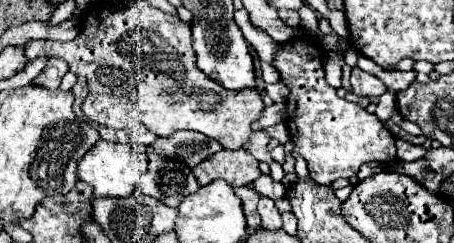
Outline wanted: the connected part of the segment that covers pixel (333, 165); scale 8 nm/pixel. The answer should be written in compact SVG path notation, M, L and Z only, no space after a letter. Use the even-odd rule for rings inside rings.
M301 35L295 37L295 41L279 45L273 67L289 87L287 129L295 143L295 151L307 161L309 177L315 183L331 185L335 179L357 175L363 163L393 161L397 157L397 149L395 137L375 115L337 97L335 89L325 81L321 57L323 49L319 39L313 35Z

